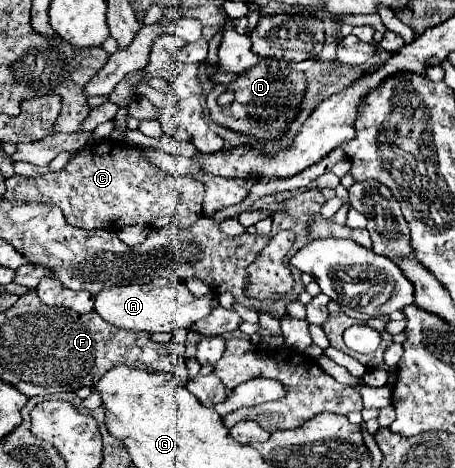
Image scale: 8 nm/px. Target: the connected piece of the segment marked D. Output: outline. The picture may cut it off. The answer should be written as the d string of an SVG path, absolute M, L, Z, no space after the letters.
M271 59L271 61L259 61L257 65L239 73L237 79L227 85L227 89L235 93L235 103L231 107L227 109L217 107L215 103L217 99L207 99L205 103L215 125L243 133L257 141L267 141L281 137L287 131L289 123L295 121L307 91L307 77L303 71L295 71L285 61Z

